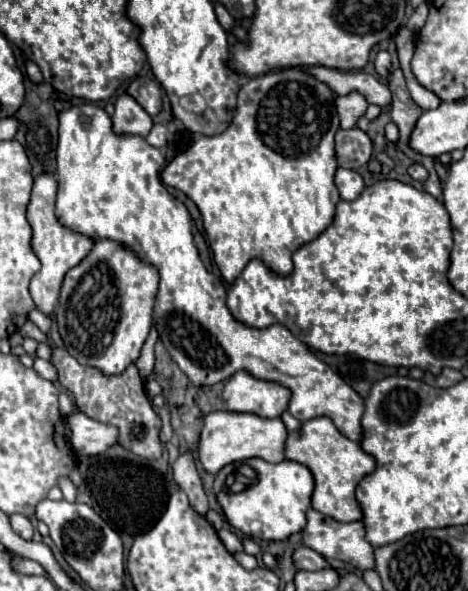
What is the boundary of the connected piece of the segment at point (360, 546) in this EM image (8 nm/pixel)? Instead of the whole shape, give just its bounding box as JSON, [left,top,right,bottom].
[303,508,373,570]

